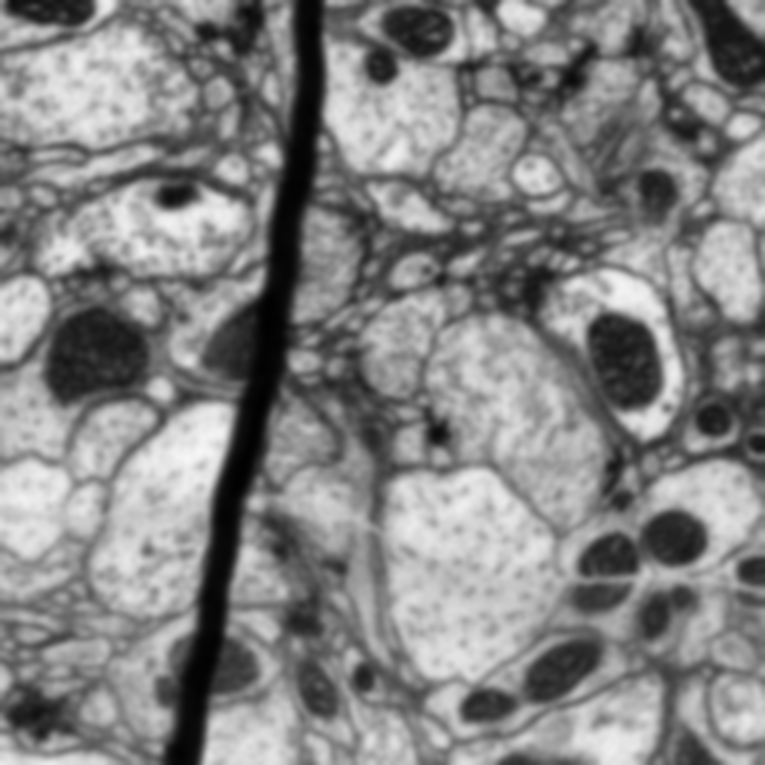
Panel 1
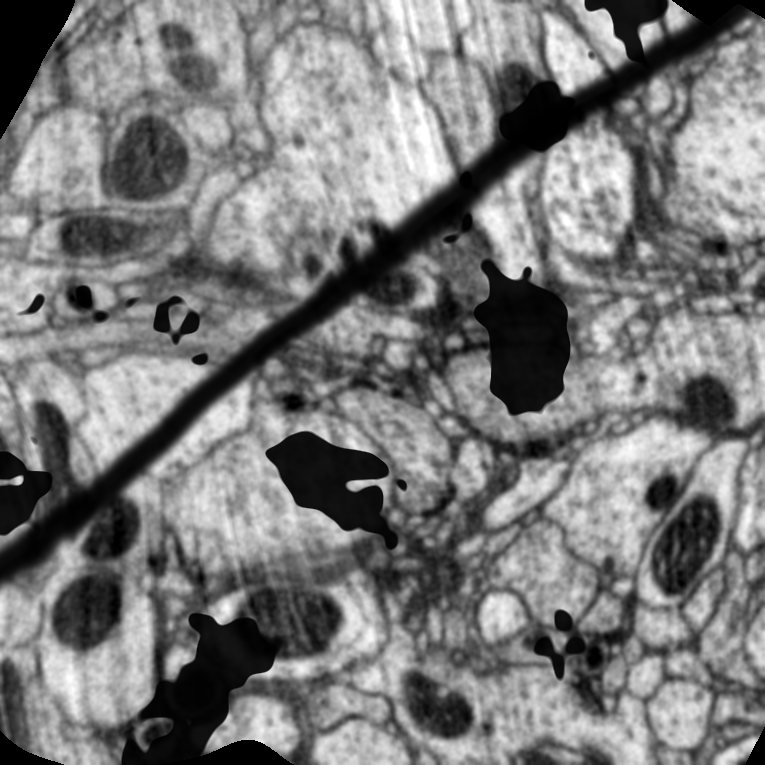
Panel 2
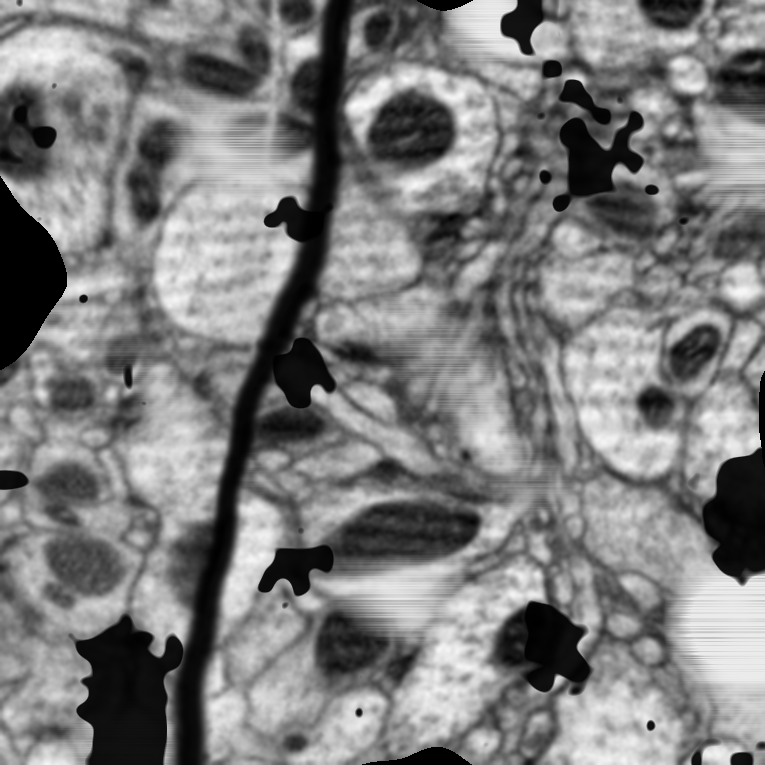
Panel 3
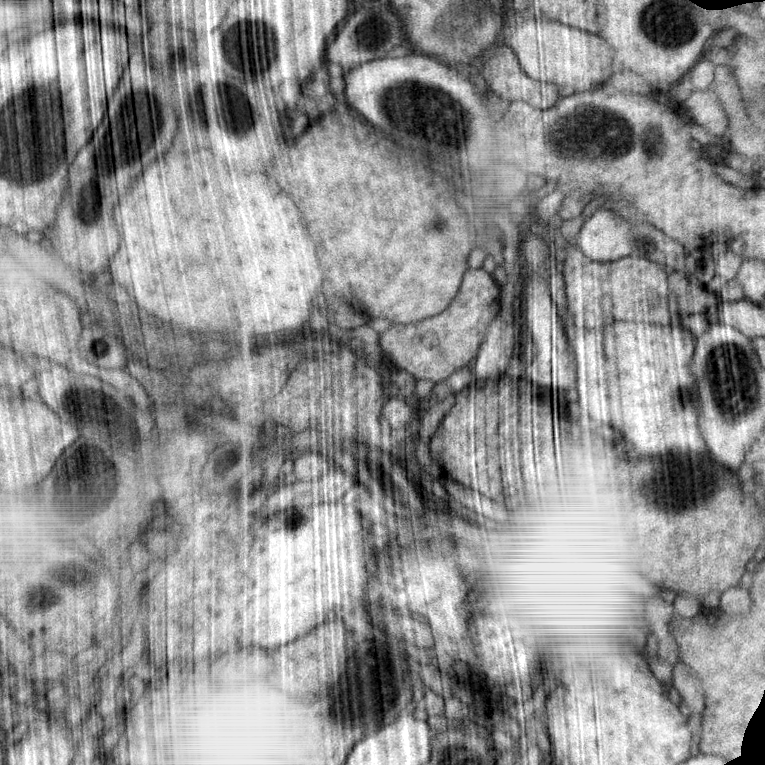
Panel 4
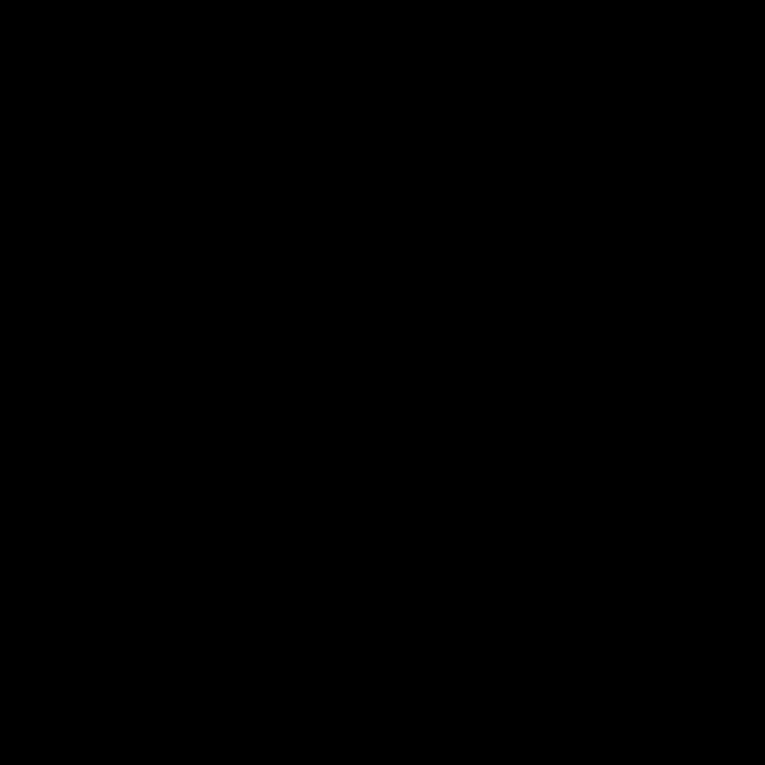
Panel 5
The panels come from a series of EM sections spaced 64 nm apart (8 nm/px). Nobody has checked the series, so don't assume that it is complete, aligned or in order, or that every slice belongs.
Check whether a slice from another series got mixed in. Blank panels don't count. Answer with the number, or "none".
none

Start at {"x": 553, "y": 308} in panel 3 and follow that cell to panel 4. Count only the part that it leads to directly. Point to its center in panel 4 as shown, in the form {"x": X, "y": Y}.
{"x": 636, "y": 289}

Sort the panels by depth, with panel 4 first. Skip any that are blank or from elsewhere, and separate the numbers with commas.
4, 2, 1, 3

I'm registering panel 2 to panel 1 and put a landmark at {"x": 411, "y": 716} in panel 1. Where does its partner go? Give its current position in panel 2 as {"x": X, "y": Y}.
{"x": 40, "y": 347}

